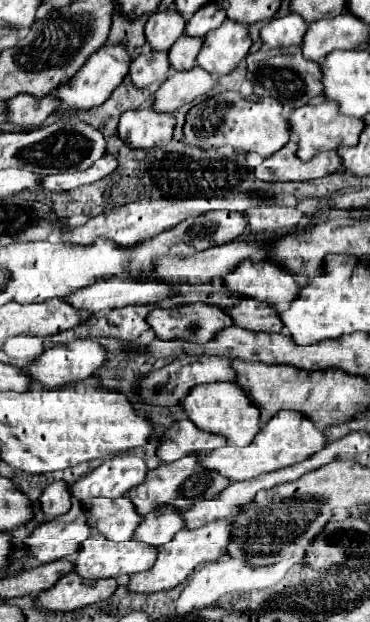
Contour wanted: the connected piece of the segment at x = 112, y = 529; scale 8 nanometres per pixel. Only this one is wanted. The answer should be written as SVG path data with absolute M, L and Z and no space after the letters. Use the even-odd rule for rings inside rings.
M127 496L117 500L93 498L85 500L83 506L89 526L113 542L131 540L137 524L141 522L141 516L137 516L137 510L133 508L131 500L127 500Z

